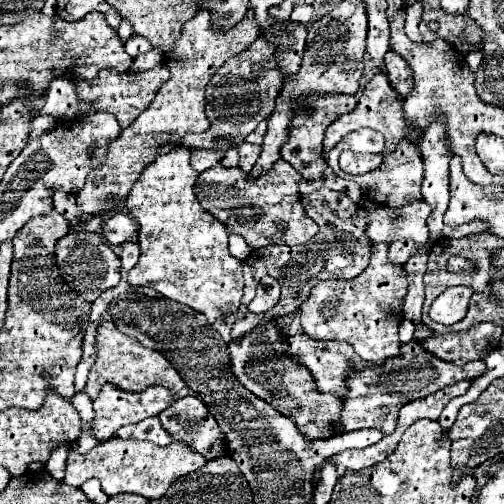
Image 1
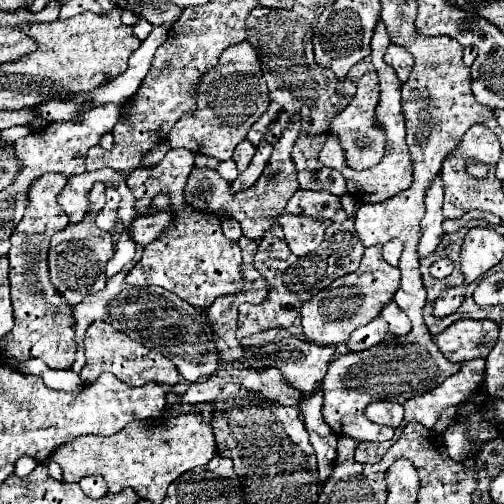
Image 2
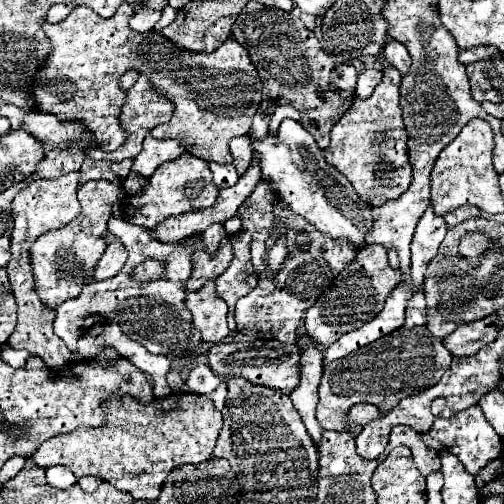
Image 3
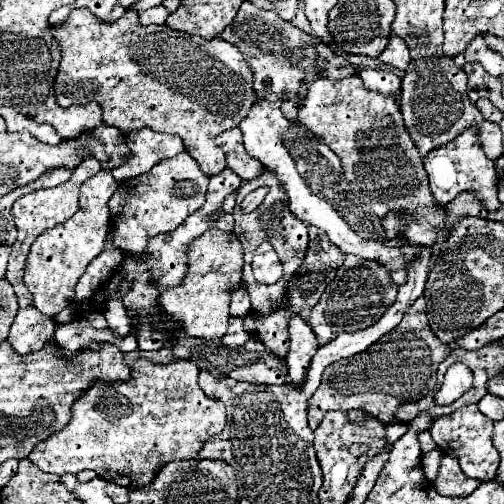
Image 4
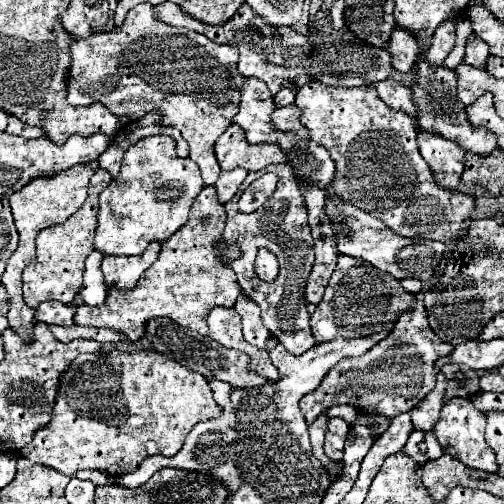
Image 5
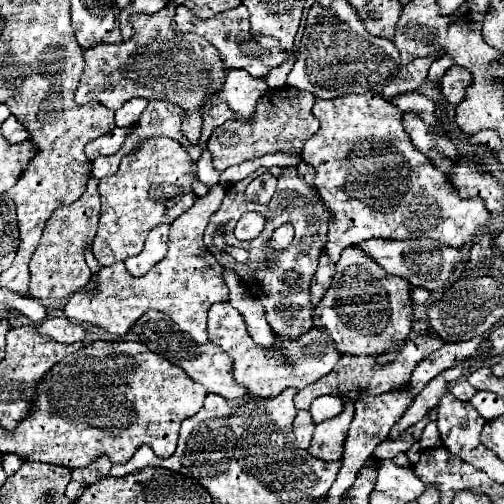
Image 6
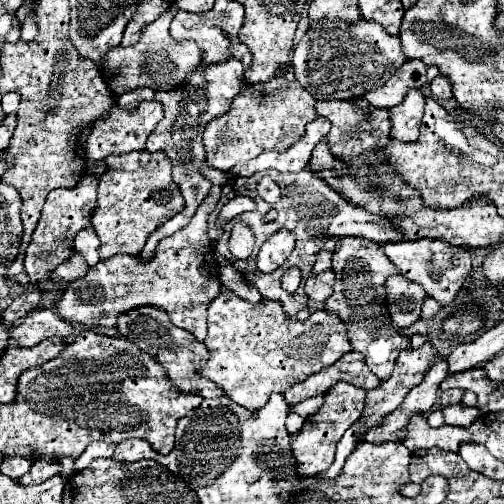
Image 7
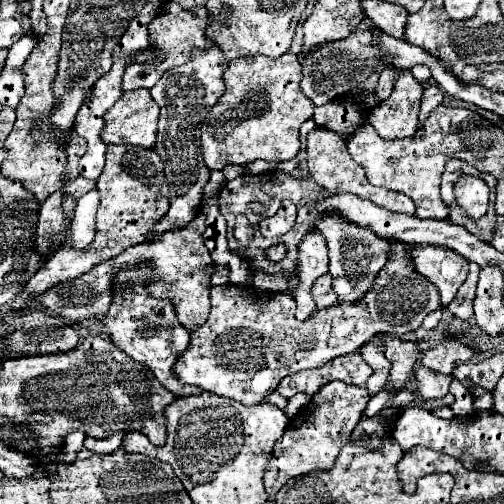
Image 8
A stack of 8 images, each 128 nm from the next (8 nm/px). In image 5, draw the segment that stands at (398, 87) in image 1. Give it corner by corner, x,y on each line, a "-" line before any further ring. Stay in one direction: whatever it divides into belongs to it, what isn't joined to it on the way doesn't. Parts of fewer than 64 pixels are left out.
396,28
388,42
392,66
400,72
410,72
418,60
418,40
412,32

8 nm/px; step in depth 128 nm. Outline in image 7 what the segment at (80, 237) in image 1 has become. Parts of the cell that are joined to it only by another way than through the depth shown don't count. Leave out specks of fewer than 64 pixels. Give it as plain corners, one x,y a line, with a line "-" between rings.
86,174
82,178
82,182
68,190
68,188
58,188
52,190
46,198
42,216
38,220
34,238
28,246
26,258
24,258
24,268
30,276
30,284
42,288
42,290
56,290
56,292
64,292
68,286
60,286
60,284
52,284
52,272
56,270
56,266
64,264
64,260
68,260
74,254
74,238
76,234
90,226
90,216
96,208
96,188
98,188
98,178

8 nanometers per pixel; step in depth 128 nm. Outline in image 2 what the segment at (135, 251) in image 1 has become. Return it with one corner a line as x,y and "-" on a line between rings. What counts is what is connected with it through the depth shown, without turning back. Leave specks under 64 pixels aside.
136,244
136,256
134,260
130,260
122,272
118,272
116,276
112,276
108,280
108,286
104,290
100,290
98,294
88,296
84,302
74,306
74,320
76,320
76,344
78,344
78,352
76,352
76,362
72,366
74,372
80,372
86,364
84,358
84,332
88,330
88,326
94,320
104,320
108,324
112,324
116,330
124,332
126,336
130,336
132,340
148,346
148,348
160,348
162,354
168,354
168,348
162,348
162,342
180,342
180,366
188,366
194,364
196,374
194,376
212,376
212,372
218,368
218,358
216,354
216,336
212,332
212,328
204,322
202,314
198,308
190,306
188,302
184,302
182,298
178,298
176,294
158,288
158,286
146,286
146,288
136,288
124,282
128,270
140,260
142,256
142,246

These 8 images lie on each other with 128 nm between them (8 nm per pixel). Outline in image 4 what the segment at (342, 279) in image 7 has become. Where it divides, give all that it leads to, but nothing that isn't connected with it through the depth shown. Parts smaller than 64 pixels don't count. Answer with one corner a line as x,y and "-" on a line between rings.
346,256
334,280
326,286
320,302
312,308
308,324
314,330
320,346
332,342
340,332
356,332
372,326
396,300
398,284
390,278
388,270
374,260
360,256

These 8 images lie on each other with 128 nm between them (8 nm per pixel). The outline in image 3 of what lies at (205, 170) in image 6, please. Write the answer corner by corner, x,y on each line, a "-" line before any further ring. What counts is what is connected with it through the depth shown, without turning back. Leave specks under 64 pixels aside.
122,2
112,18
100,18
90,8
78,6
60,24
44,22
42,30
50,40
50,54
46,56
44,68
40,68
40,72
36,74
36,92
32,92
32,100
36,100
36,108
40,112
54,114
60,122
78,122
78,124
86,126
96,136
98,146
106,152
112,152
120,144
124,144
124,138
126,138
126,134
118,122
120,108
124,104
126,94
120,90
118,80
126,70
136,68
138,72
150,76
152,84
174,102
172,122
156,126
150,132
154,138
178,140
188,154
198,156
206,162
218,162
218,164
232,162
228,142
236,136
244,136
250,132
252,116
256,114
256,110
262,102
260,76
258,76
256,66
252,64
246,48
240,42
230,38
212,54
186,52
186,50
180,50
170,40
166,40
162,34
156,34
154,30
146,32
146,34
138,34
138,32
130,30
128,20
132,18
132,14
134,14
134,8
126,2

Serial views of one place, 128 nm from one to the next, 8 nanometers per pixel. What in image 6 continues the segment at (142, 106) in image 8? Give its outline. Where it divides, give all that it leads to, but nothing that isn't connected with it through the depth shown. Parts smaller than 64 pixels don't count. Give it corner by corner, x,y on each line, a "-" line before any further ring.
114,128
112,132
108,132
108,134
92,140
92,142
86,144
86,148
84,148
86,156
88,156
90,160
96,160
98,156
116,154
118,148
120,148
120,144
126,140
128,132
130,132
130,128

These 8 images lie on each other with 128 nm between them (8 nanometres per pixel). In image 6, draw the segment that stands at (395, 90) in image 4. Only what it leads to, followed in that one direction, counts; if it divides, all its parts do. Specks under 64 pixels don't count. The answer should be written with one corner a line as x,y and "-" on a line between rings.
412,92
412,94
404,94
404,96
396,96
390,100
394,106
398,106
404,112
416,112
416,116
420,116
428,126
432,126
438,134
444,134
442,128
438,128
438,120
434,114
434,102
430,98
426,98
424,94

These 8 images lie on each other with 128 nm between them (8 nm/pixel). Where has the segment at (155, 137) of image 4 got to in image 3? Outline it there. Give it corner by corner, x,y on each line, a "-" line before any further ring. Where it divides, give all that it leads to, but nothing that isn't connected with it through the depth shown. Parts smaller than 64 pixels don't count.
148,134
144,138
142,152
132,162
132,170
150,178
152,172
160,164
164,164
168,160
174,160
174,158
180,158
182,154
184,154
184,148
178,142
174,142
174,140
156,140

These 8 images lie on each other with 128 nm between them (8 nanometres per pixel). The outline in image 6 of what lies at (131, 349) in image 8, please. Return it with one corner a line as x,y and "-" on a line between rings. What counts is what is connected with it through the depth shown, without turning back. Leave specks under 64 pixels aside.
156,310
146,312
136,322
136,326
130,330
126,340
140,342
140,344
148,346
154,354
160,354
162,358
170,360
172,364
184,368
186,374
194,382
200,382
208,392
220,394
224,398
240,398
240,396
244,396
244,386
240,386
240,384
236,384
236,380
232,380
232,358
226,352
222,352
220,346
216,346
212,342
196,344
186,332
178,330
176,324
172,324
172,320
168,320
168,316
164,316
162,312
156,312

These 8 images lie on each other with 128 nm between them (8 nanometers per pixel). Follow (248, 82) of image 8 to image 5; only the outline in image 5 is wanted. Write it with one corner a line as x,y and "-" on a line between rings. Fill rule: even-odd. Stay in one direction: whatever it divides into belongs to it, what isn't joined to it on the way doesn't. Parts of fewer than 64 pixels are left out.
290,104
286,108
276,108
274,110
274,116
272,116
272,122
282,132
294,132
302,140
308,140
310,138
308,130
300,124
300,108
296,104
-
234,124
216,140
214,148
222,170
244,168
248,172
258,172
268,164
280,164
288,160
284,152
276,148
276,144
248,144
248,140
244,138
244,130

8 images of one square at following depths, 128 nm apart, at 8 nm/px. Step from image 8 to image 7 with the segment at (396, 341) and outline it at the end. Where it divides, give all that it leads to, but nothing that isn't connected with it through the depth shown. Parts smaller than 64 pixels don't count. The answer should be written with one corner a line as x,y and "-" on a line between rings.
426,344
426,346
418,348
418,350
410,350
410,348
408,348
408,350
400,352
400,358
396,360
396,366
394,366
391,377
383,382
379,388
370,390
370,392
366,394
366,404
364,404
364,412
362,412
364,430
360,432
358,442
364,442
366,432
368,432
370,428
378,428
378,426
384,422
384,418
386,418
388,414
392,414
392,412
404,402
406,394
408,394
414,386
418,386
418,384
424,380
426,372
428,372
430,366
436,362
436,358
438,358
438,350
436,350
432,344

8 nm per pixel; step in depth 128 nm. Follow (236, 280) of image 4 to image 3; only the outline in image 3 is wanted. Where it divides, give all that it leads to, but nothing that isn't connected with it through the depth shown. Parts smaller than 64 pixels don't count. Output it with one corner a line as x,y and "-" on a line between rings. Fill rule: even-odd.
212,224
210,228
206,228
204,232
202,232
202,240
204,240
204,244
206,244
206,248
210,250
210,252
214,252
216,248
218,248
218,244
220,244
220,240
226,236
226,230
224,230
224,226
222,224
-
206,282
206,286
198,292
190,292
186,300
186,308
194,316
194,326
202,332
204,342
220,342
228,336
226,312
228,306
222,298
216,296
214,282

